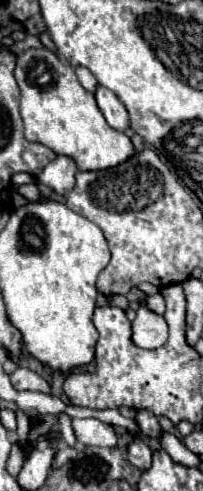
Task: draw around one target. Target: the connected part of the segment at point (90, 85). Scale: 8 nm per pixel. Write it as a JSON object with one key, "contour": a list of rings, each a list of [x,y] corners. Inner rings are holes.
{"contour":[[[77,67],[75,73],[77,73],[77,77],[79,77],[79,83],[81,83],[87,91],[91,91],[91,93],[97,91],[97,79],[91,75],[89,69],[85,69],[85,67]]]}

